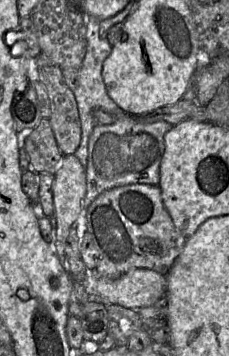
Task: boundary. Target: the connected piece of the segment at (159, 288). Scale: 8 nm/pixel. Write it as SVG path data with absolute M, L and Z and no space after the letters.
M141 268L132 269L118 278L101 277L91 272L81 284L91 300L129 309L151 306L167 292L166 276Z

